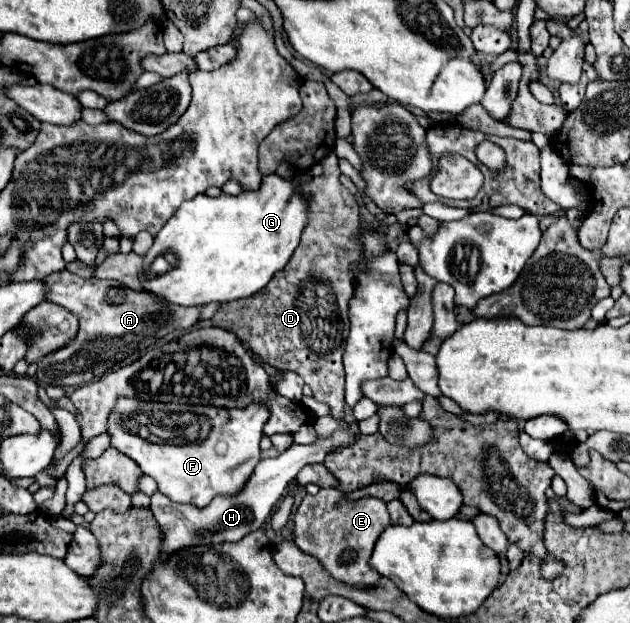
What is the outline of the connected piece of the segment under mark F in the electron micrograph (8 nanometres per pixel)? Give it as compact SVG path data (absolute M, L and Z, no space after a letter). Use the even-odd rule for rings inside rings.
M118 399L116 407L108 419L108 435L112 437L112 447L134 459L140 469L156 479L158 491L170 497L176 503L196 505L198 509L206 507L216 495L236 495L248 481L248 475L254 473L260 461L260 439L262 427L268 419L268 409L264 405L248 405L244 409L220 409L212 405L196 405L186 407L180 403L142 403L136 399ZM140 409L144 409L140 413ZM136 413L136 415L128 415ZM206 415L210 419L210 433L204 441L192 441L186 445L170 445L170 443L150 443L140 435L128 431L134 429L134 421L138 425L166 425L166 427L188 427L202 425Z

